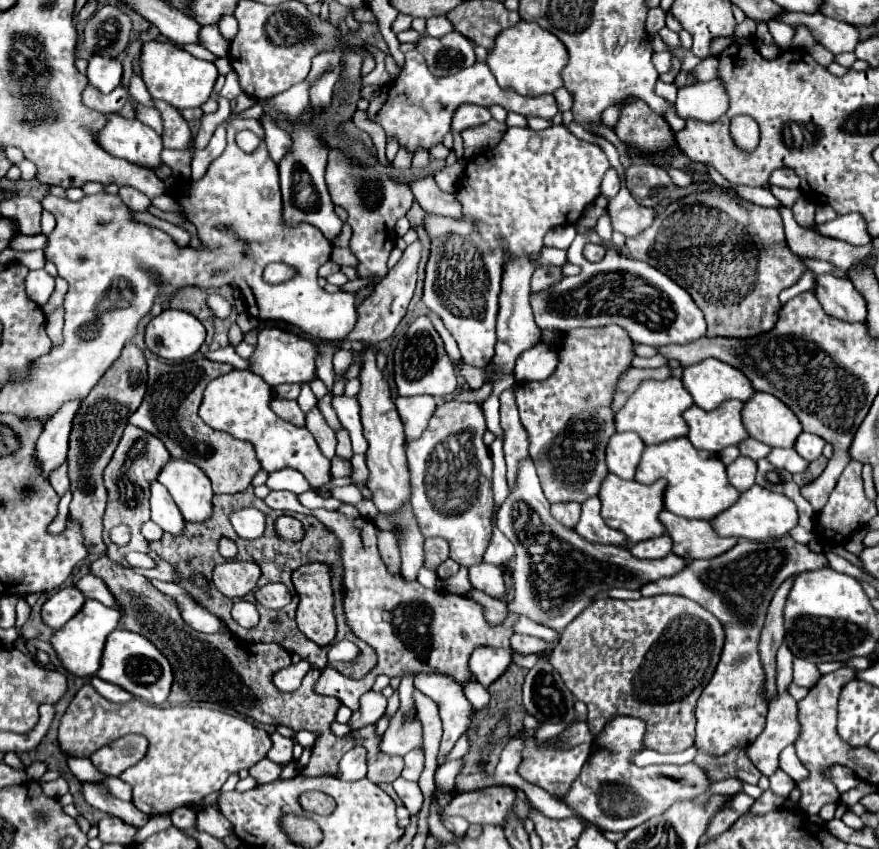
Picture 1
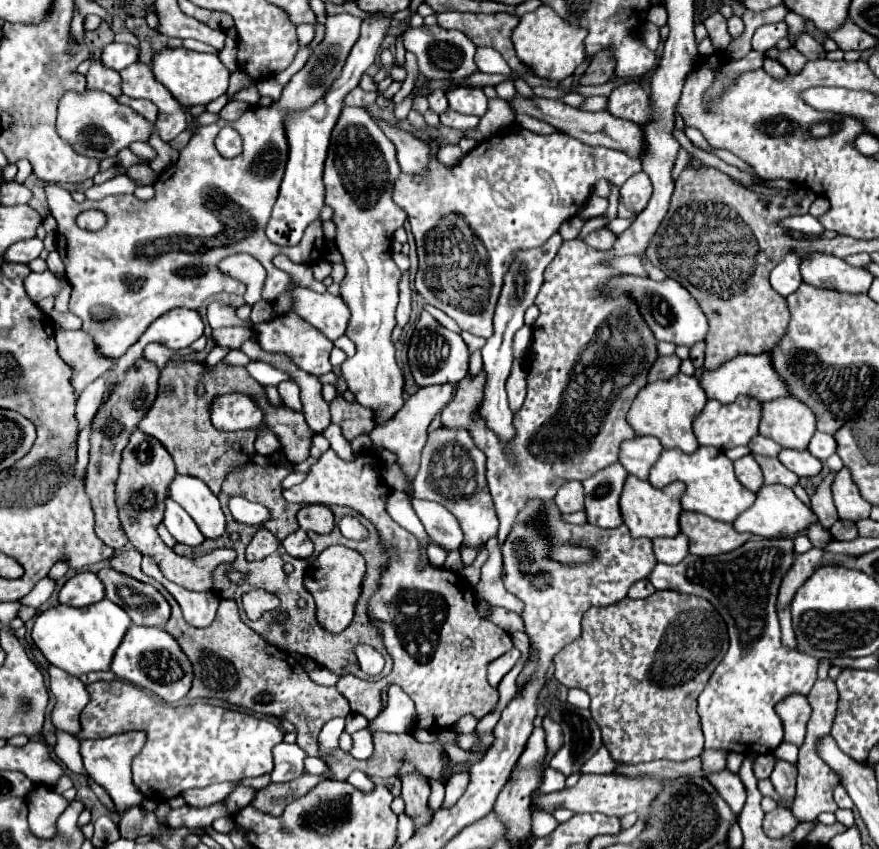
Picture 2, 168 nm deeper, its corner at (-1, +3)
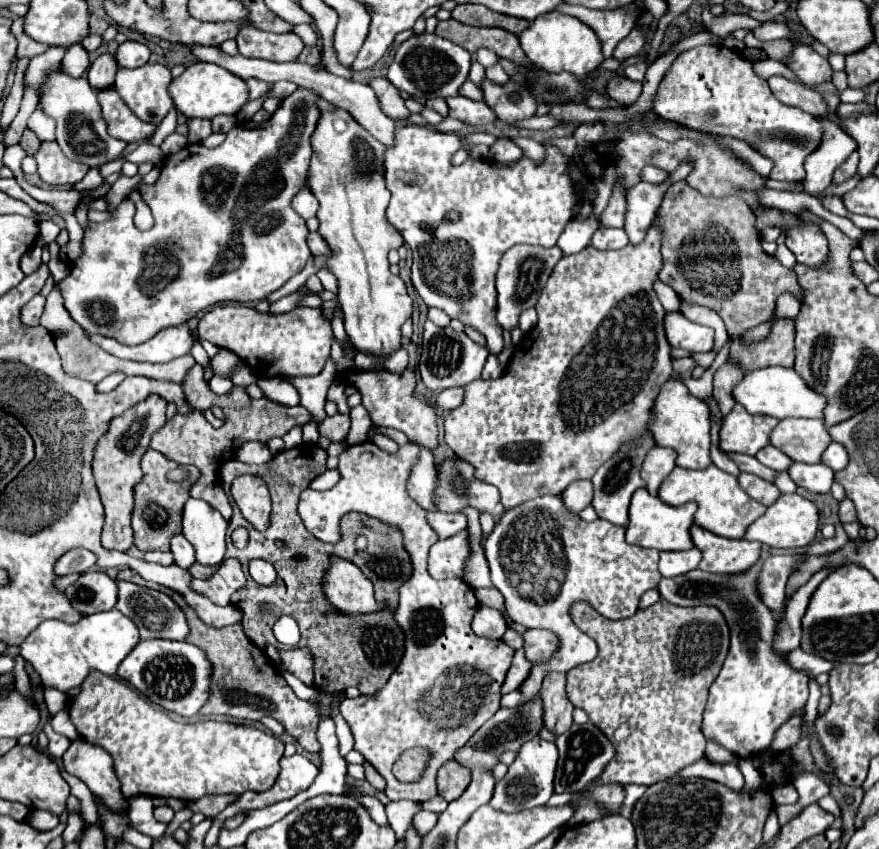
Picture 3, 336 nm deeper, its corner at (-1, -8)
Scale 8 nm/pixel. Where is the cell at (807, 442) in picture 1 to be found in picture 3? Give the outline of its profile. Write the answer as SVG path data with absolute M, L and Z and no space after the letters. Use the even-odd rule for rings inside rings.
M831 441L829 447L821 455L821 463L827 465L827 467L831 467L833 471L839 471L839 469L847 467L847 461L849 461L849 457L847 457L845 447L839 445L839 443L835 443L835 441Z

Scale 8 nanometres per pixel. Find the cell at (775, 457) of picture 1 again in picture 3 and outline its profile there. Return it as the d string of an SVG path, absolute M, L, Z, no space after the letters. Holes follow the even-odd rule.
M793 463L787 469L789 477L799 485L813 493L827 493L833 483L833 471L821 463L807 465L807 463Z

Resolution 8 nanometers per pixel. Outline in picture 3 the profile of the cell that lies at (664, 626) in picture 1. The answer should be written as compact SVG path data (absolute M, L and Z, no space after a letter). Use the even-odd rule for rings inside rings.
M661 599L629 619L609 621L595 609L587 607L587 603L575 603L571 617L575 619L575 625L597 643L599 653L593 661L567 671L567 697L575 707L587 711L591 723L607 735L615 747L615 757L607 763L601 777L591 781L583 791L555 793L547 805L565 805L593 785L635 783L649 787L679 775L685 767L703 759L707 741L701 733L701 715L707 703L707 691L719 675L729 651L729 627L721 611L715 607L679 607Z

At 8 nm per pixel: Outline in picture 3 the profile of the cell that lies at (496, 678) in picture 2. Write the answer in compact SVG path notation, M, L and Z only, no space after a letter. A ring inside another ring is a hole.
M523 649L515 651L513 665L509 667L505 683L501 685L501 695L509 693L509 691L515 691L515 687L519 687L519 683L523 681L523 675L527 675L527 669L531 669L531 661L525 657L525 651Z

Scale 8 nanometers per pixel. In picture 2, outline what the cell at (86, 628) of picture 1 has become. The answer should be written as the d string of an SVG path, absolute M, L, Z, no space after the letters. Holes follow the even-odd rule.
M105 598L101 602L89 604L87 608L71 608L65 604L47 608L37 616L31 636L35 646L41 648L41 652L53 666L69 672L71 676L81 676L87 672L109 670L113 654L119 648L131 624L133 622L129 614L121 606Z

